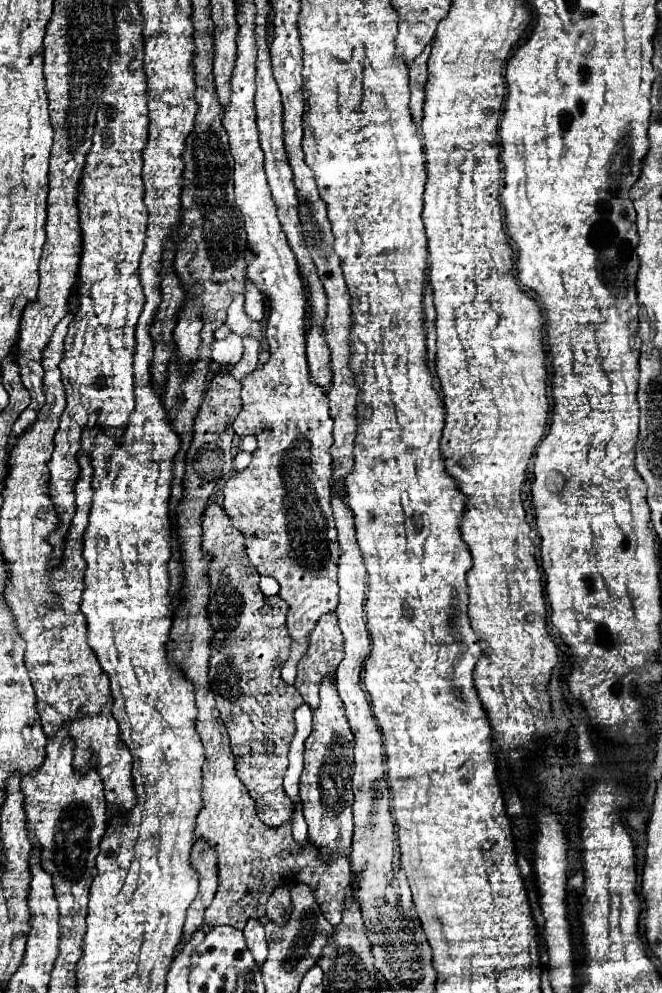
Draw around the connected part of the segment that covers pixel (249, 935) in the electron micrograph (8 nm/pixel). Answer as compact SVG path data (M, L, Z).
M248 921L248 925L244 927L244 937L246 937L246 945L256 961L258 967L262 967L262 963L266 961L266 937L264 937L264 927L260 921Z

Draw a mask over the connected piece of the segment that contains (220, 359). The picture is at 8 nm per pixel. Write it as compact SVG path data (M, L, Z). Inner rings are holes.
M228 335L222 341L214 339L214 343L210 345L210 359L218 365L236 365L242 359L242 337Z

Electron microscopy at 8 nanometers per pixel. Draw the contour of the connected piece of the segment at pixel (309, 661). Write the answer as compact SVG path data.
M336 613L320 617L310 635L308 653L300 659L296 677L296 689L312 709L318 705L318 689L324 673L336 673L336 665L340 663L340 657L344 657L342 645L344 641Z

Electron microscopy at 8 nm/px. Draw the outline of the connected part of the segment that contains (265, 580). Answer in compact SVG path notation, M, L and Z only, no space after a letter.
M260 577L260 589L264 595L273 596L278 594L280 586L276 579L270 579L270 577Z

